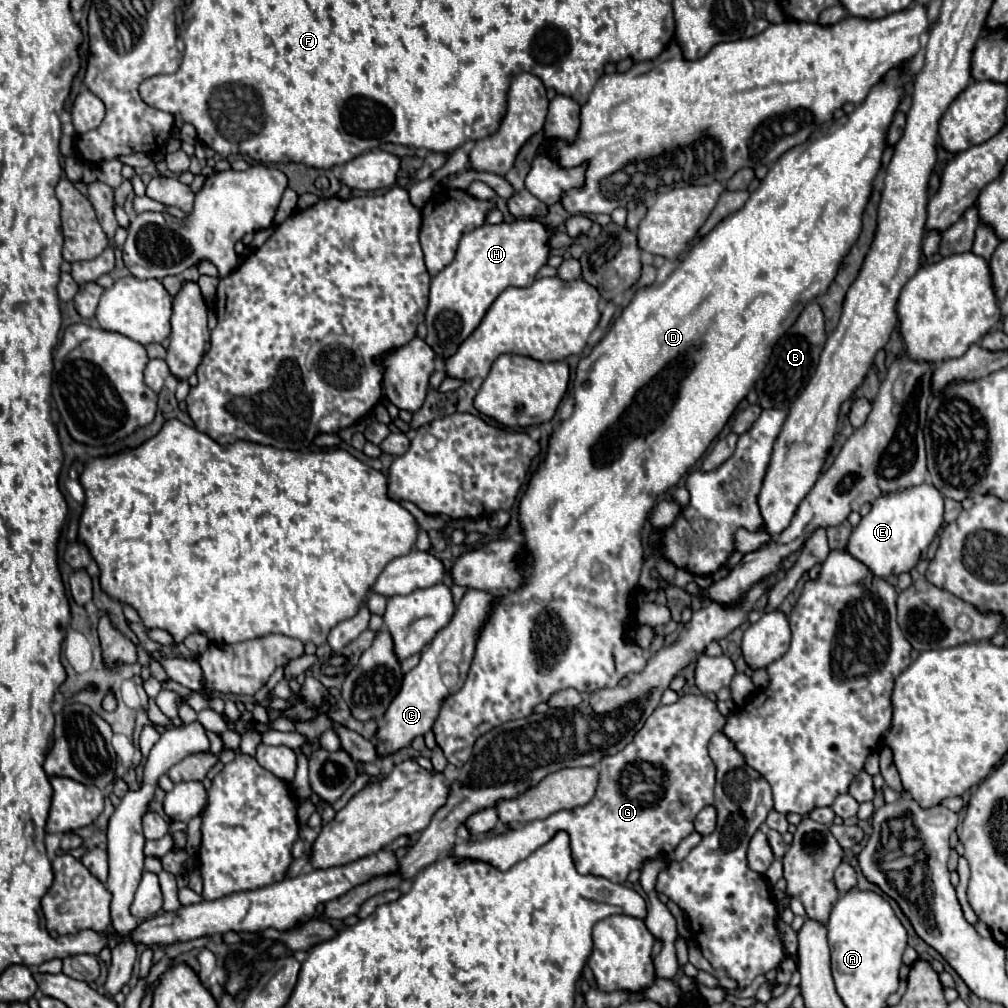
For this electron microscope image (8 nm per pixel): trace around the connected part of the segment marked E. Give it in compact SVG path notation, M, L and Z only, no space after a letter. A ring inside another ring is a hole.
M921 484L917 488L909 488L909 492L897 492L897 496L879 496L873 502L871 512L853 528L845 550L879 578L887 578L891 574L897 576L911 572L917 566L921 552L931 544L941 526L943 496L937 488Z

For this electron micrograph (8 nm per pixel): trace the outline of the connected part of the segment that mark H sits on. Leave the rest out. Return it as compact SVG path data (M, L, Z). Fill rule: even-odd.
M521 218L515 222L483 224L461 238L455 260L431 280L429 308L425 314L429 332L425 342L435 350L437 364L451 356L479 326L487 308L505 288L525 288L533 284L539 268L547 264L551 236L553 230L547 224L535 218Z

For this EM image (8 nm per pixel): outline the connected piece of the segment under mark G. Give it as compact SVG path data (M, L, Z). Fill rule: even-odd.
M685 694L671 706L657 706L653 716L649 716L637 736L617 754L605 756L599 764L599 786L597 794L587 806L561 810L551 814L545 820L535 820L529 824L521 824L517 828L509 828L503 834L493 838L475 838L469 842L459 840L451 852L453 858L487 862L497 870L509 870L519 860L527 858L535 848L547 844L557 832L567 832L571 838L573 862L579 874L601 876L611 882L623 884L631 870L641 870L647 858L655 856L671 856L677 844L693 832L695 816L713 804L713 786L715 786L715 764L709 756L709 740L715 732L719 732L725 724L725 716L719 714L715 702L707 696Z

